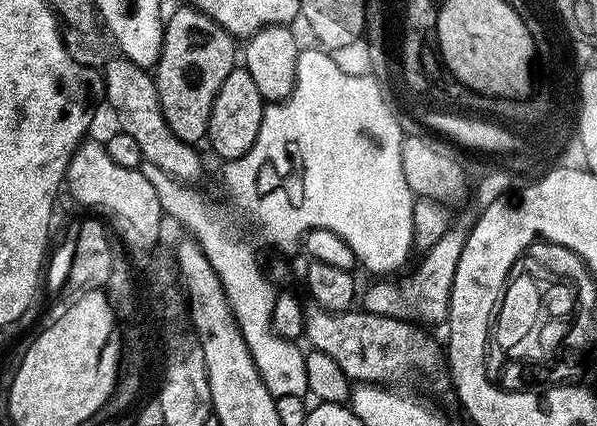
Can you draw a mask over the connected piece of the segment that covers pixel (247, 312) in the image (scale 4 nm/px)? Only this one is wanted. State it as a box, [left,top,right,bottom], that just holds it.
[140,163,309,398]

